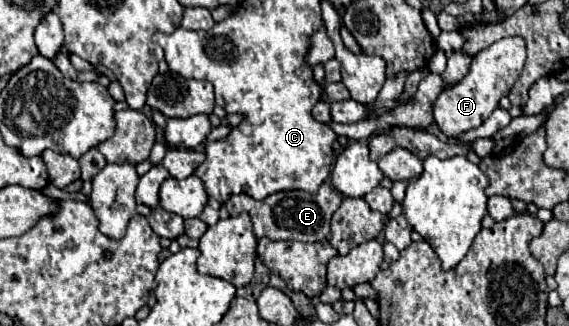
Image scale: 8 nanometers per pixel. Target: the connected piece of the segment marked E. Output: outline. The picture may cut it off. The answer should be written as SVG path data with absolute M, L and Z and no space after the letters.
M323 183L317 193L307 193L299 189L291 191L279 191L269 195L263 201L255 201L247 195L231 195L229 201L225 203L229 215L239 215L239 213L249 213L253 219L253 231L255 235L269 237L271 241L303 241L303 243L315 243L323 241L329 237L329 221L331 215L339 209L343 201L343 195L329 183Z

